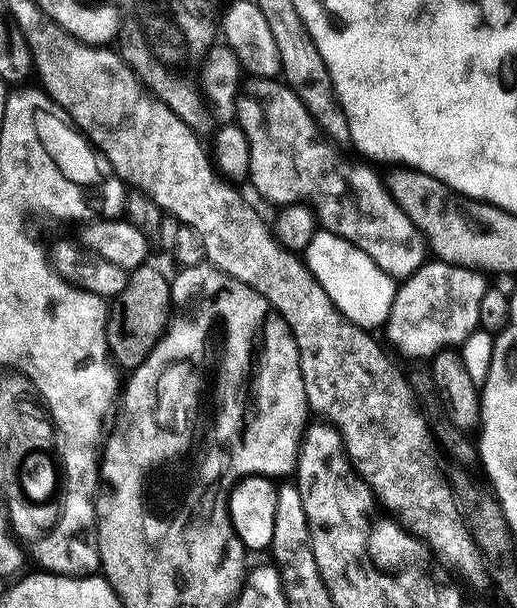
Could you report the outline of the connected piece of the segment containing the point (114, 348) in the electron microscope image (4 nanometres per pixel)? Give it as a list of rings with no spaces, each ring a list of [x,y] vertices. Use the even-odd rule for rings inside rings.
[[[143,264],[132,270],[126,279],[124,292],[118,297],[122,314],[124,334],[111,333],[108,339],[108,351],[111,359],[124,360],[131,356],[132,350],[147,353],[162,337],[169,322],[171,301],[169,279],[151,264]]]

